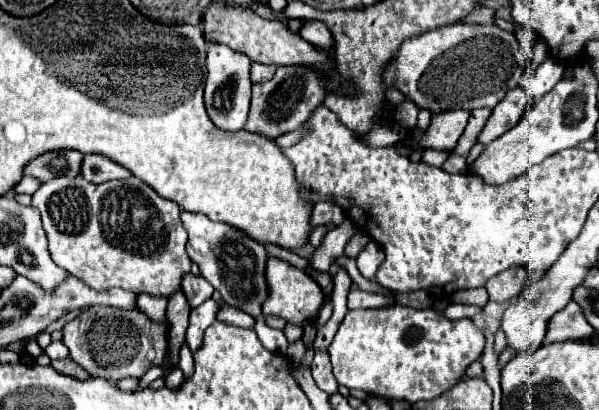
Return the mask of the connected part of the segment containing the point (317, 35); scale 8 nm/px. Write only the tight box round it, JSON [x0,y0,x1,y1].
[300,21,334,49]

